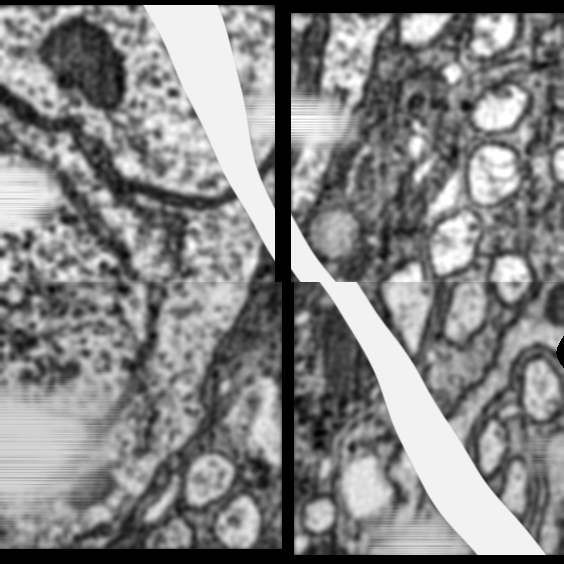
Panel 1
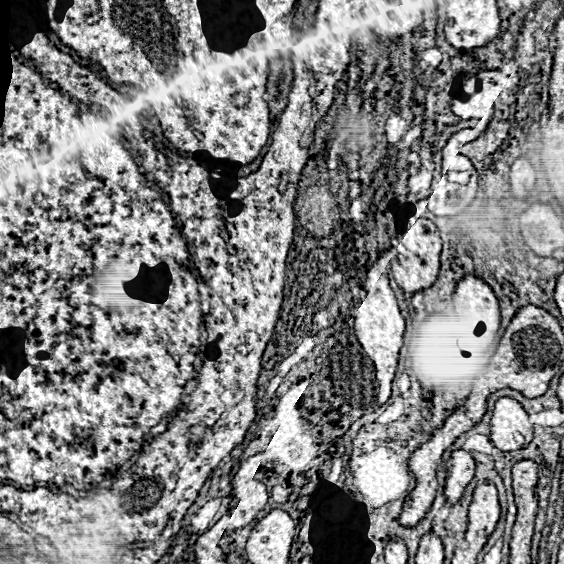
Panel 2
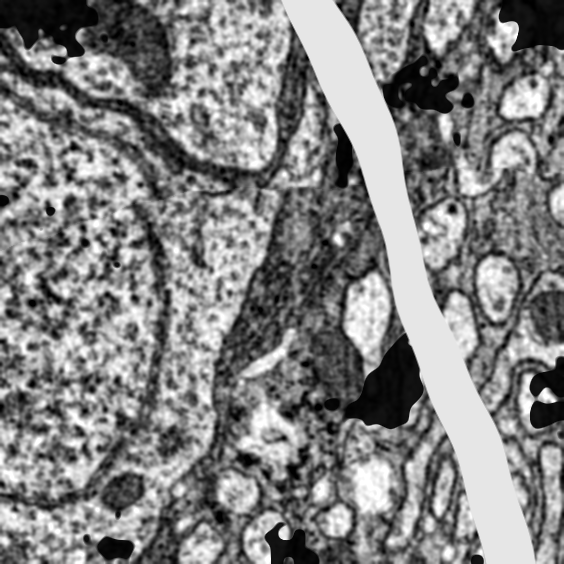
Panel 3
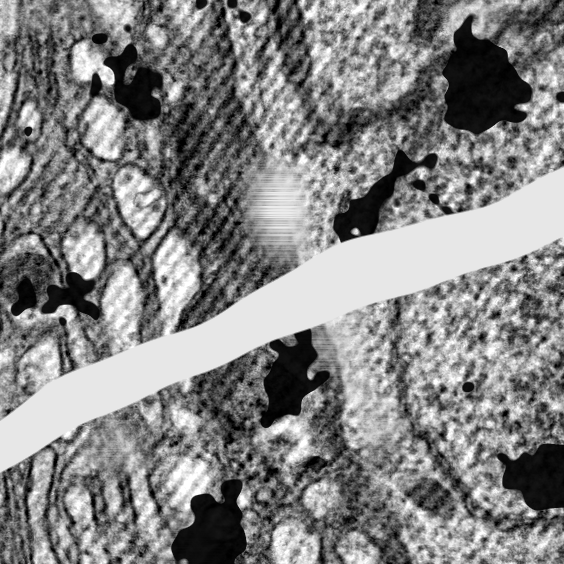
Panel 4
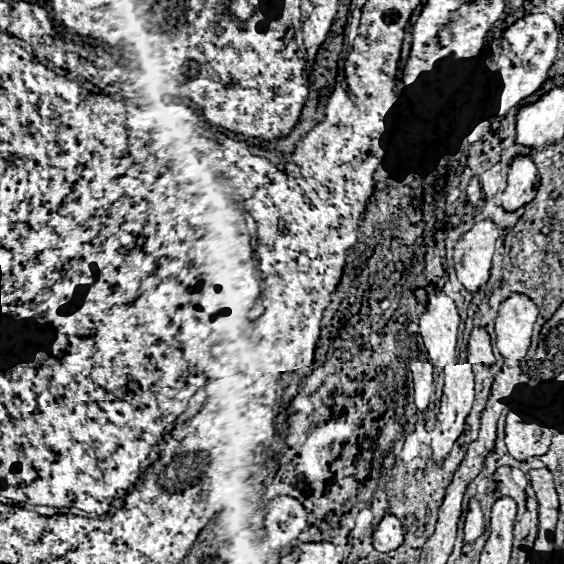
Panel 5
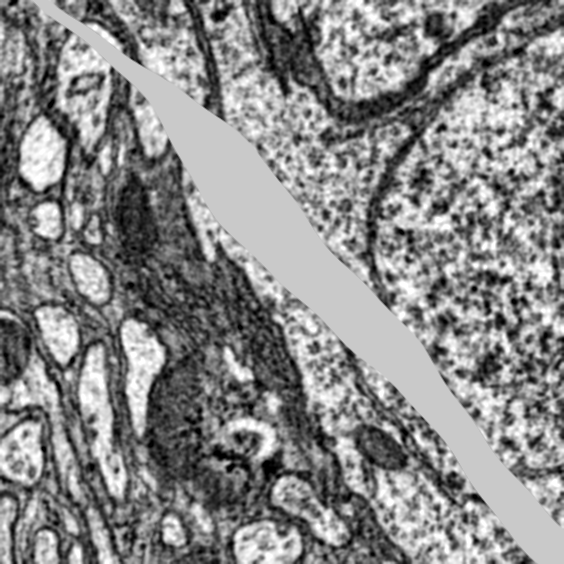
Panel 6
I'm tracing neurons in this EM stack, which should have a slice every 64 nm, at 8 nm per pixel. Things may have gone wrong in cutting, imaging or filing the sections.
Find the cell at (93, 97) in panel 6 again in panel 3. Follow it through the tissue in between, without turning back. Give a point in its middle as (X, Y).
(512, 30)

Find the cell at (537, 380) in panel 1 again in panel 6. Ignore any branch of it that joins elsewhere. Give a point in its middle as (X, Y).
(21, 455)

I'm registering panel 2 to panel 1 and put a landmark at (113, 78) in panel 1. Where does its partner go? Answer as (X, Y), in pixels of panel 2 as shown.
(169, 47)

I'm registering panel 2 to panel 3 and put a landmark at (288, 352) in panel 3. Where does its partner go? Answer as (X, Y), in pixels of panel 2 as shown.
(324, 339)

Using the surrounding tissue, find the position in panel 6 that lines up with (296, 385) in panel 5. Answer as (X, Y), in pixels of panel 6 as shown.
(284, 381)

